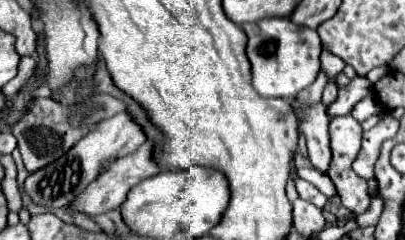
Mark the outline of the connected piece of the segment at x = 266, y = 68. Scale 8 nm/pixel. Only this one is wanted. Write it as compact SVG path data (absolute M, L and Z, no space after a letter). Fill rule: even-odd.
M267 17L257 23L245 23L243 31L247 35L247 57L253 67L253 87L259 95L293 99L317 79L321 39L315 29L295 25L287 17Z

